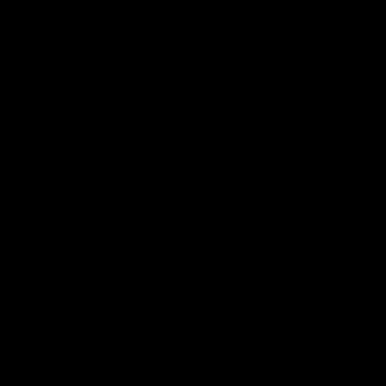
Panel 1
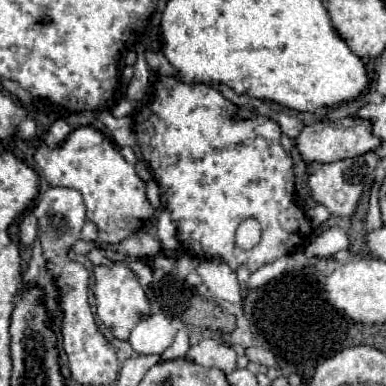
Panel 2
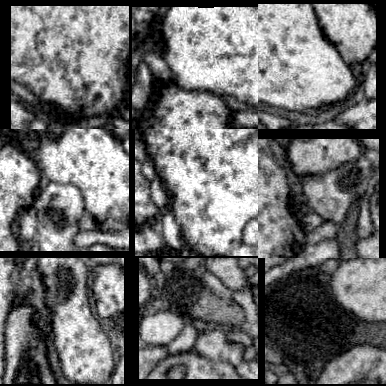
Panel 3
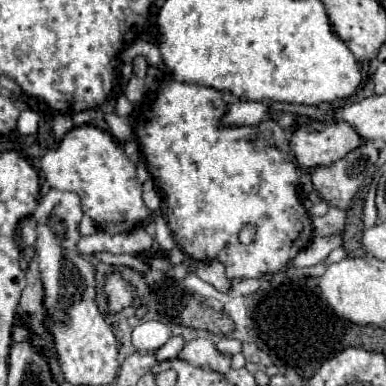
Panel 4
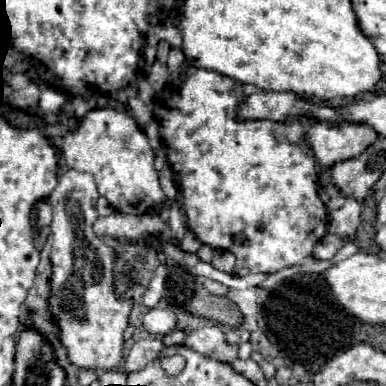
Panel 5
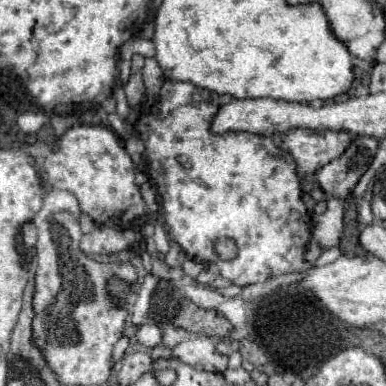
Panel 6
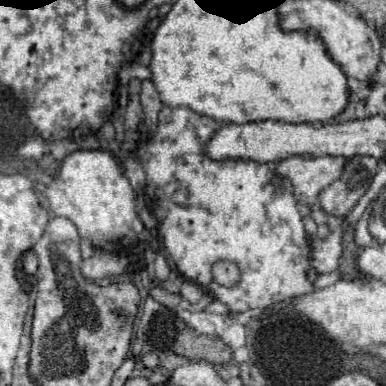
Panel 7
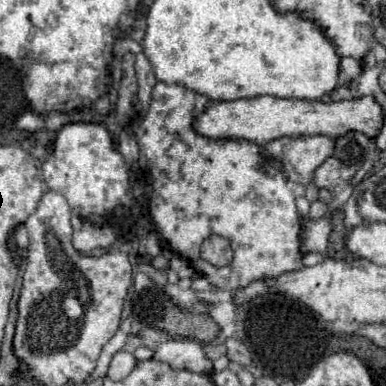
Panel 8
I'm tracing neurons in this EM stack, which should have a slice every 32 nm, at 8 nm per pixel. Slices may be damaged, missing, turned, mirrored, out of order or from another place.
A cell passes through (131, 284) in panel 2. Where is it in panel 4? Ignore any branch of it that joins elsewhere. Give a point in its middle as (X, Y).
(120, 295)

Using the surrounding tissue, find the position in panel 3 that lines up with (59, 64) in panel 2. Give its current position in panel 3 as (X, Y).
(69, 69)

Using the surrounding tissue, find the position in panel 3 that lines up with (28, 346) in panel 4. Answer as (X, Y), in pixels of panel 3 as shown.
(23, 343)

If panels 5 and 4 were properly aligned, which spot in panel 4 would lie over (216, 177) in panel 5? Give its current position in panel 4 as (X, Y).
(198, 188)

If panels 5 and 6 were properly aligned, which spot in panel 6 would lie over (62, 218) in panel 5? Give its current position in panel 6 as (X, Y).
(47, 238)

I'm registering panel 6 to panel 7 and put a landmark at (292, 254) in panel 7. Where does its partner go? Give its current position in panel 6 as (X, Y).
(292, 230)

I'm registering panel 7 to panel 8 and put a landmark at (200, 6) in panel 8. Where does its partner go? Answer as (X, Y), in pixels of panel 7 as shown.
(204, 30)

